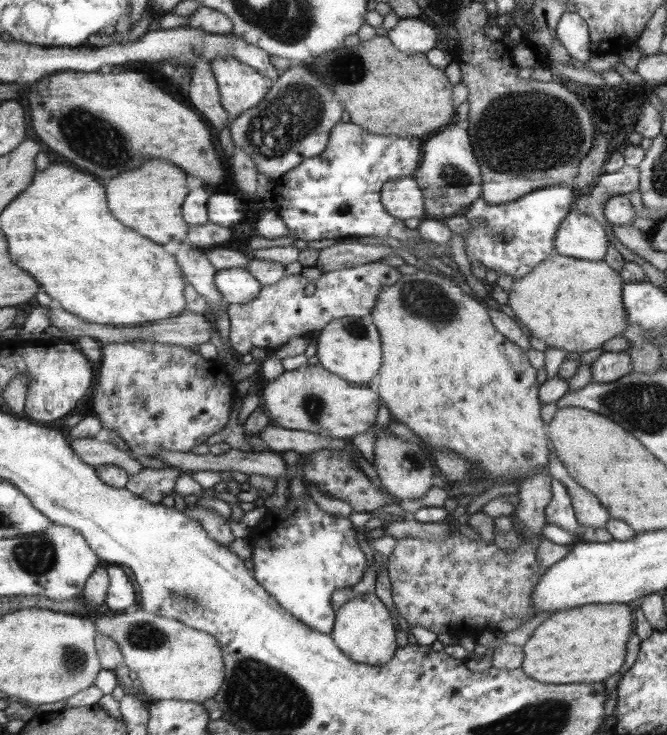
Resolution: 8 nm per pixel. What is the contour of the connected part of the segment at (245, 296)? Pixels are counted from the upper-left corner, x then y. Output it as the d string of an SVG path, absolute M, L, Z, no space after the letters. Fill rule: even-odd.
M247 268L217 270L214 283L228 305L255 300L263 288L263 283Z

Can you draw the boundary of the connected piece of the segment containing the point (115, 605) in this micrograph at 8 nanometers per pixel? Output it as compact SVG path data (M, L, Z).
M107 564L106 567L109 574L106 606L112 610L130 609L132 604L136 604L136 590L132 584L133 580L130 580L118 565Z

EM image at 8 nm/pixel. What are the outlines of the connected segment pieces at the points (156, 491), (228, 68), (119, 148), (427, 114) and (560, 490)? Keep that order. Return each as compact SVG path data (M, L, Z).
M166 466L164 469L145 468L143 472L129 477L126 490L155 504L162 503L166 496L172 495L175 482L182 475L181 468Z
M217 56L211 61L211 71L218 83L220 104L226 109L231 119L239 117L246 110L259 104L271 90L273 82L267 75L260 74L251 66L238 62L233 56Z
M57 72L28 86L21 96L28 98L34 136L37 134L48 148L98 177L112 178L118 172L138 168L150 158L176 162L176 166L184 166L188 174L212 186L224 183L228 176L206 120L148 82L140 72Z
M386 36L360 40L351 47L344 44L303 64L312 68L331 91L340 94L340 100L344 98L352 122L368 126L368 131L377 135L423 140L440 132L454 118L452 84L444 70L432 66L426 53L406 54Z
M553 480L551 482L551 492L552 500L546 508L547 524L555 524L574 534L580 534L580 524L571 503L572 499L570 499L568 488L564 487L563 482Z

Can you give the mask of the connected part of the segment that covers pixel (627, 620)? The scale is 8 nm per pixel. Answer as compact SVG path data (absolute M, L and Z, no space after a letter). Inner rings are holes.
M596 603L555 611L524 644L521 669L543 683L569 685L612 681L624 664L630 634L632 610L628 603Z

